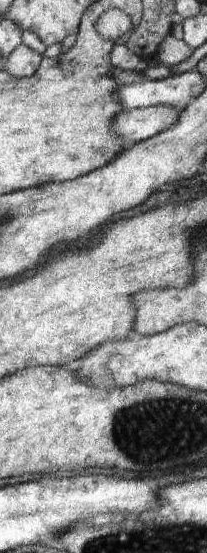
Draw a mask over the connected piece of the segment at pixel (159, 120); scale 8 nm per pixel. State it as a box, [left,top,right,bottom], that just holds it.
[112,105,180,144]

